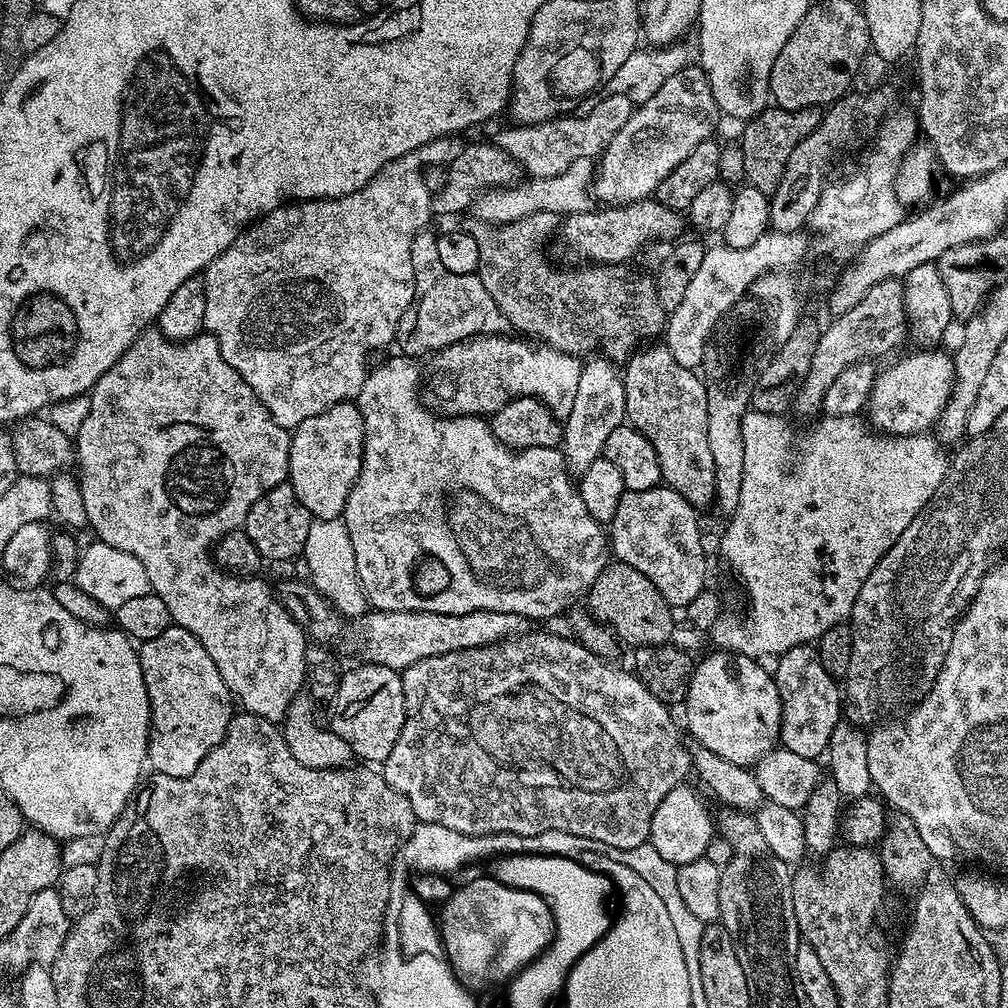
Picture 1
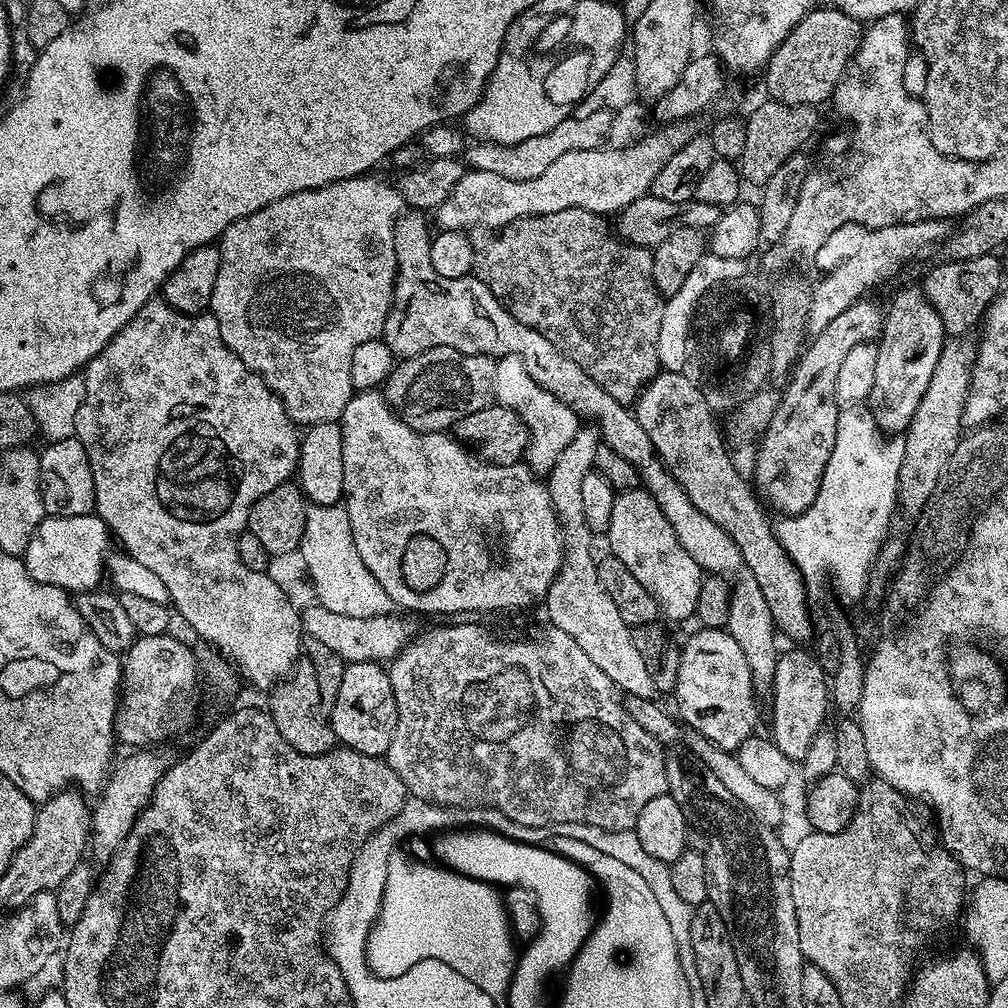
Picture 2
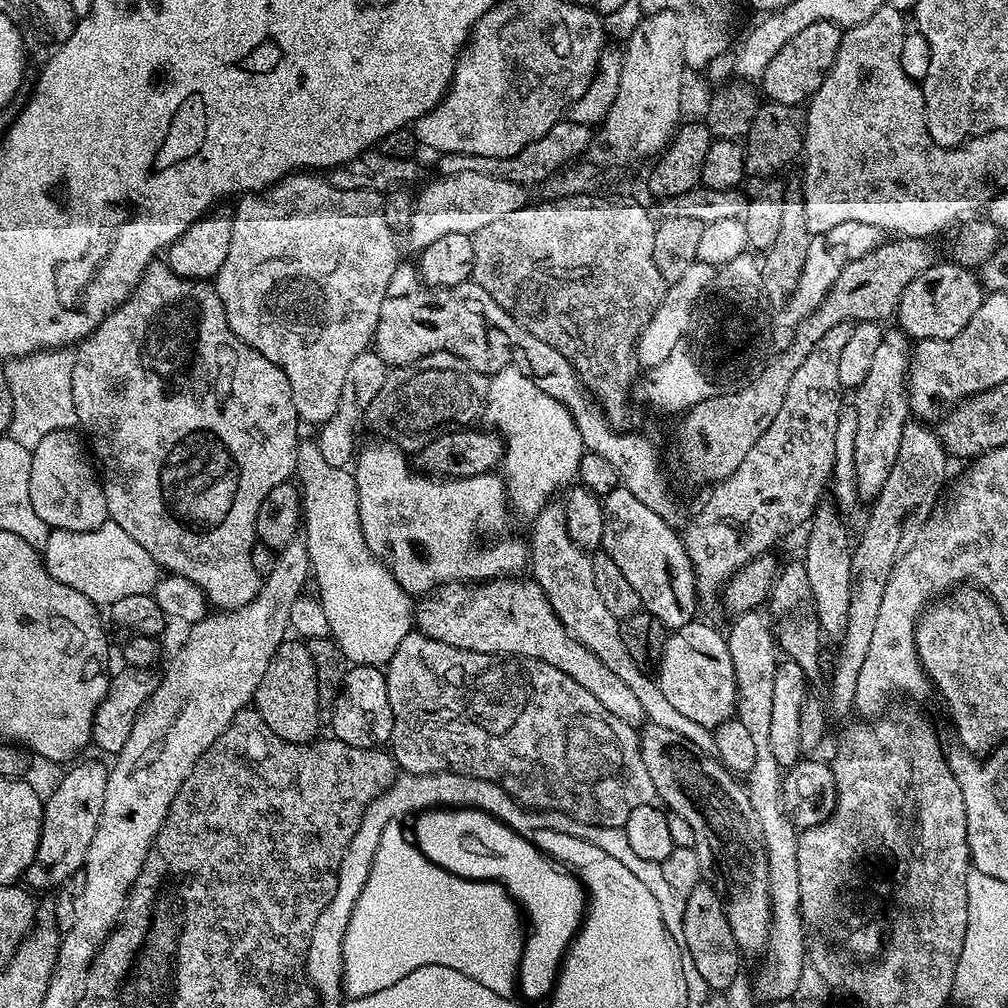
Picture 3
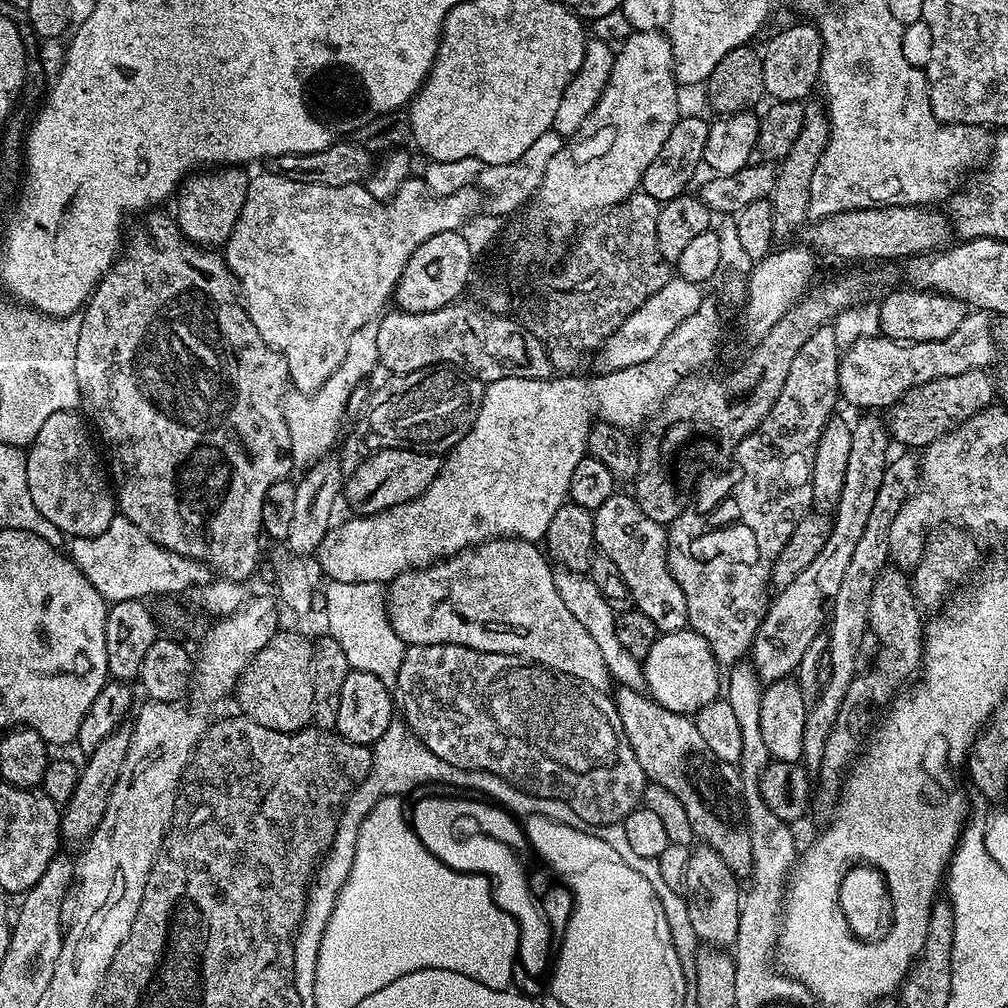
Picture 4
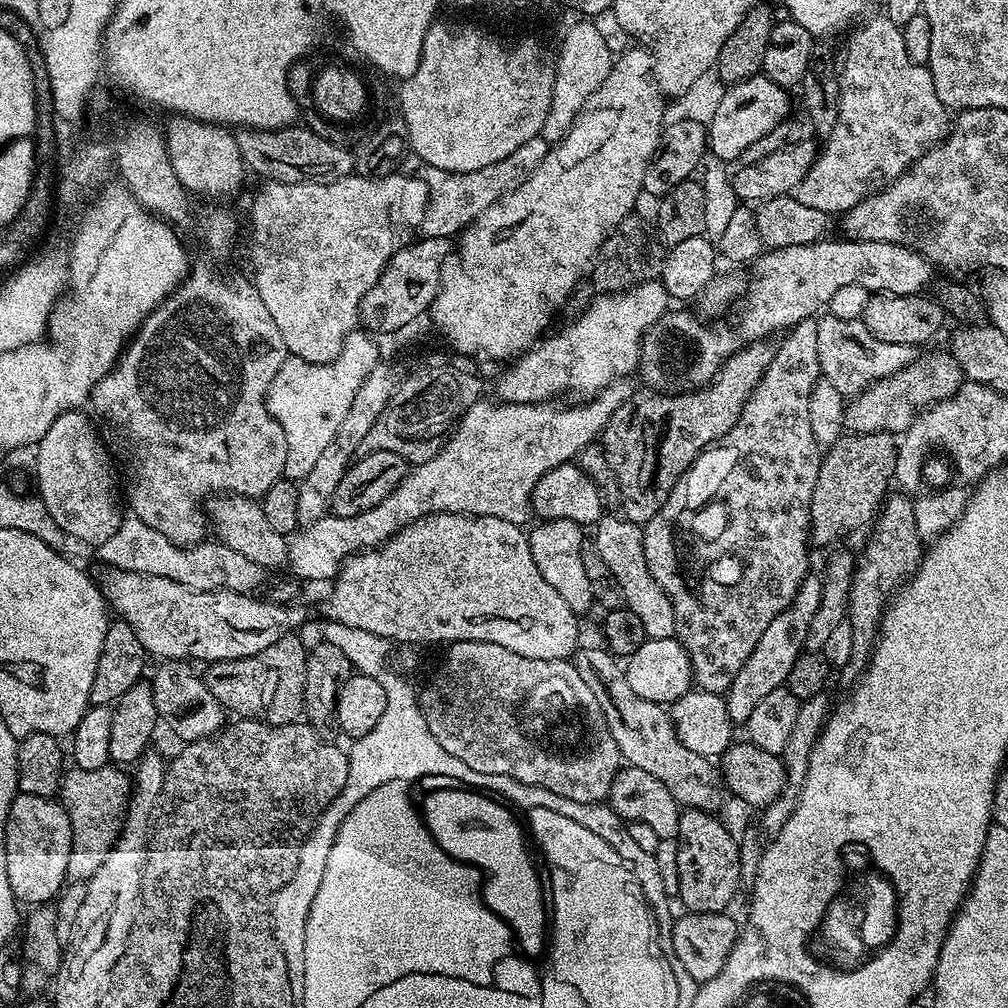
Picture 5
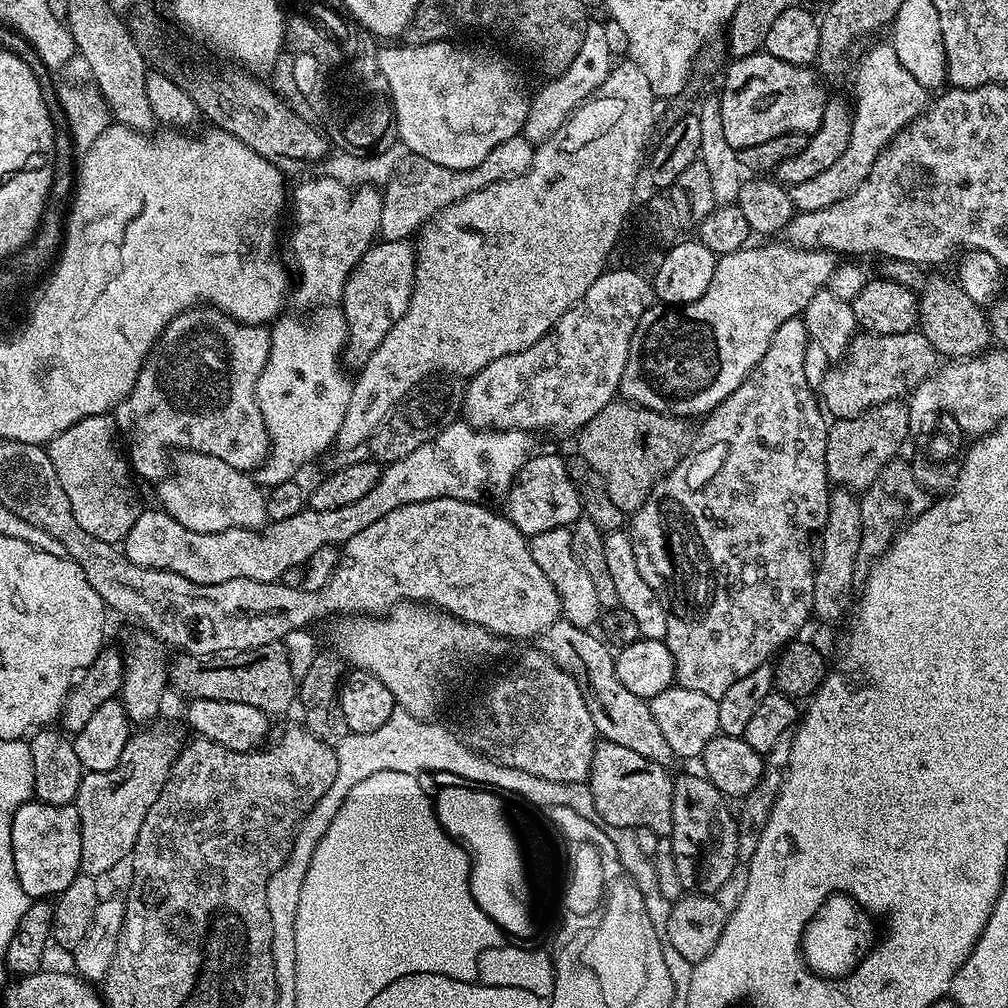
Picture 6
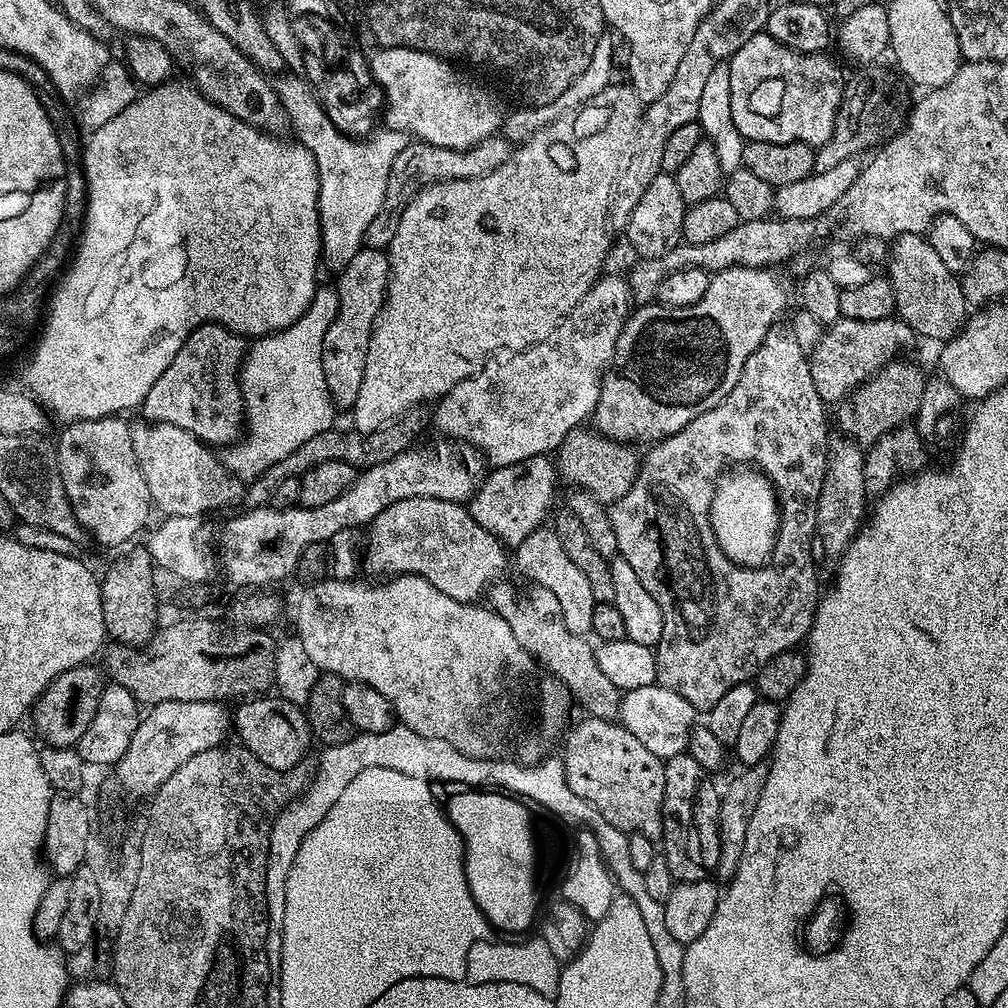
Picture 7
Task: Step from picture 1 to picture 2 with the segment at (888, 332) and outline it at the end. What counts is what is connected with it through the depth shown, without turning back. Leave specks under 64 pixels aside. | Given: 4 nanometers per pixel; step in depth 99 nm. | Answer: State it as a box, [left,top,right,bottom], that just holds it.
[754,298,885,516]

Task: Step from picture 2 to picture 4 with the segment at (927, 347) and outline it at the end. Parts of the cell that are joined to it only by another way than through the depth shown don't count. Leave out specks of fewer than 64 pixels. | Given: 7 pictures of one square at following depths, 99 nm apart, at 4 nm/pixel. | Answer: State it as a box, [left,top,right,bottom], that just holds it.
[750,414,890,685]

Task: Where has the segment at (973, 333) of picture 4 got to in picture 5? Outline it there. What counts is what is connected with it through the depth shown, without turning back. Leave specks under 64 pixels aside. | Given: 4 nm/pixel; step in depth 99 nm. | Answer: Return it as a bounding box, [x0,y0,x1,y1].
[816,314,918,398]

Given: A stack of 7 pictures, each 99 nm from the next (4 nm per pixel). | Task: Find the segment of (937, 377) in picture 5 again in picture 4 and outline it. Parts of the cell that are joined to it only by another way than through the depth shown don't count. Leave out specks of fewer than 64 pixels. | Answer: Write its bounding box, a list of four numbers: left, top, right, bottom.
[886,368,994,450]

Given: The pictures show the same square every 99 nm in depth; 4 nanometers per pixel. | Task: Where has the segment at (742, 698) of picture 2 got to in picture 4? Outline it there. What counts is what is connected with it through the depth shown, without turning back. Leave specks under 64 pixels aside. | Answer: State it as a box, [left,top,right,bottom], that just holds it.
[642,627,722,714]

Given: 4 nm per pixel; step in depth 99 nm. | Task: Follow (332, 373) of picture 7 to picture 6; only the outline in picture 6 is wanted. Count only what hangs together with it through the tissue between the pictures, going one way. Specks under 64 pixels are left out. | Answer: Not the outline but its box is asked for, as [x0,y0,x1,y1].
[339,239,416,369]

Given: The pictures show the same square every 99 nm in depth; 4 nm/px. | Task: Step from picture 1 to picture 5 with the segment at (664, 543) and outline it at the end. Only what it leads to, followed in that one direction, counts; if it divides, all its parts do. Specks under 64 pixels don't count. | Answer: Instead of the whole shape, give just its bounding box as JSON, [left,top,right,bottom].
[594,514,676,640]

